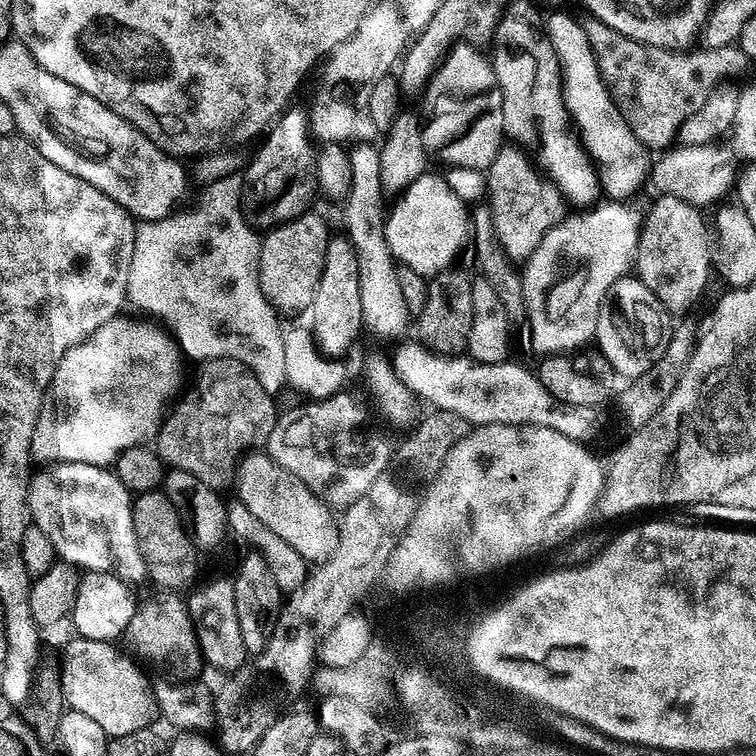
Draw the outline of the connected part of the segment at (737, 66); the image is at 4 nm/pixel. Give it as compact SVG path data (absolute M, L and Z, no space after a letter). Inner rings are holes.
M591 18L583 21L584 33L588 36L598 68L604 79L604 84L608 92L612 95L613 102L620 107L622 118L634 130L634 134L649 150L664 150L669 147L679 137L680 127L695 112L699 112L705 104L713 99L712 87L723 78L727 72L740 72L744 67L749 67L750 62L746 54L742 54L739 46L731 48L713 49L709 52L692 52L696 50L673 50L670 48L659 48L649 44L640 44L636 40L626 38L614 30L610 30L599 20Z

